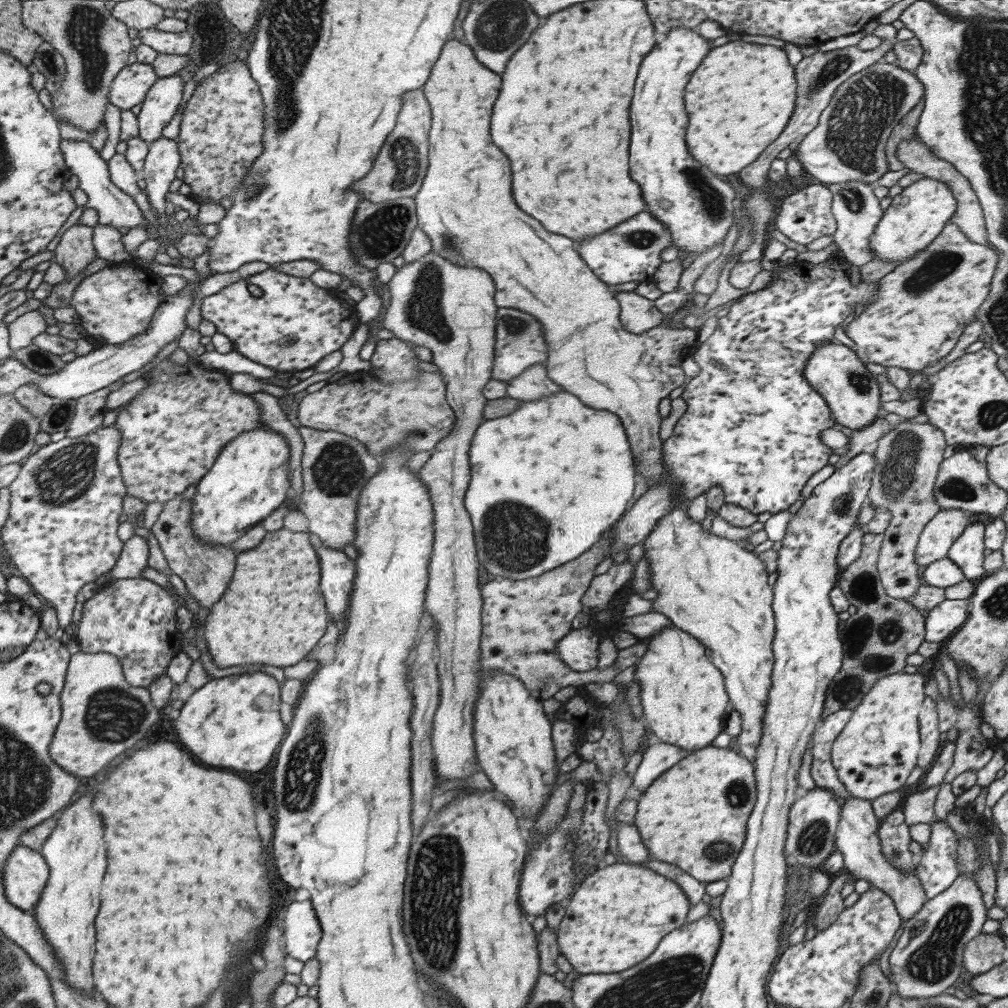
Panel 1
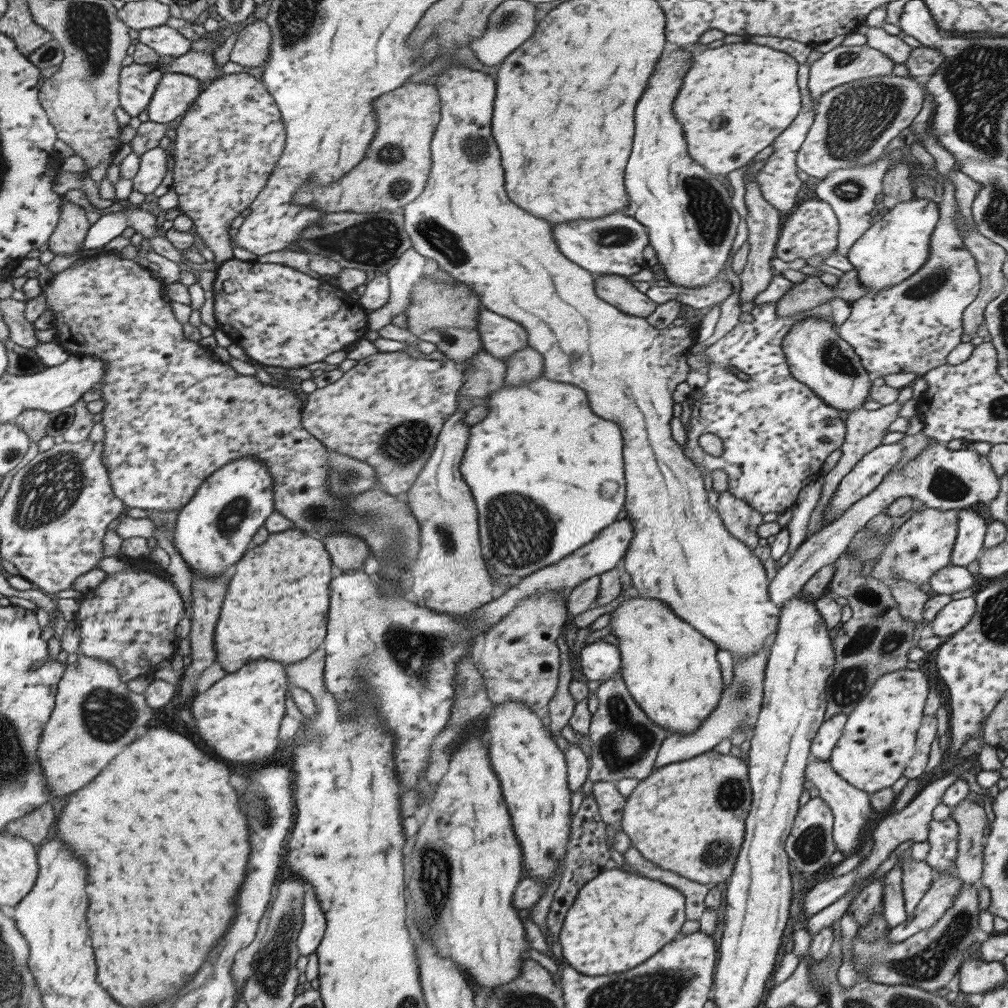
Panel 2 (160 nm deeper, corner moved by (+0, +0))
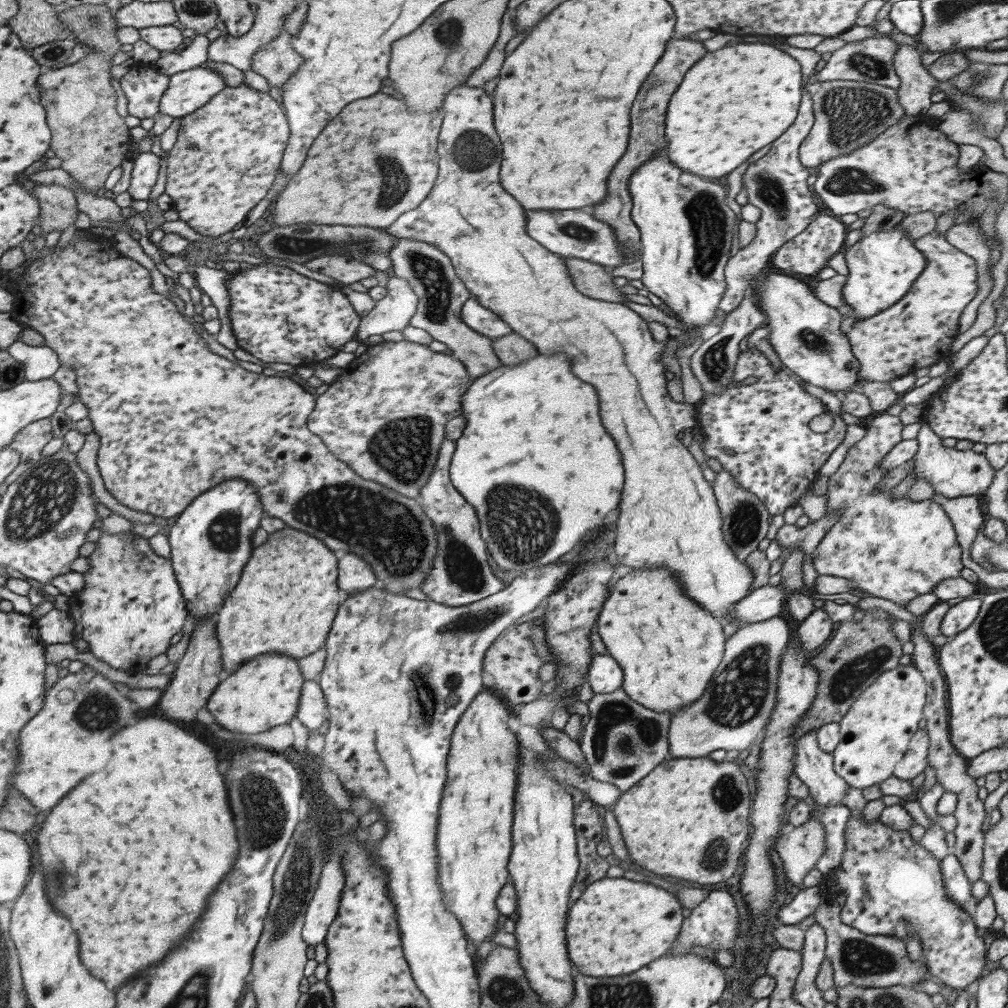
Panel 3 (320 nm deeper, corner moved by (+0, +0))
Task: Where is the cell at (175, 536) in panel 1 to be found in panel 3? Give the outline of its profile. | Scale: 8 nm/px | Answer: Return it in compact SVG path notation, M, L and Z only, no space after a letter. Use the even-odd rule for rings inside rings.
M207 615L195 620L195 626L189 637L185 653L176 664L168 684L157 702L157 710L162 711L171 721L196 720L197 712L205 708L207 698L211 696L213 688L219 684L219 672L222 670L220 646L216 639L214 624L217 615Z

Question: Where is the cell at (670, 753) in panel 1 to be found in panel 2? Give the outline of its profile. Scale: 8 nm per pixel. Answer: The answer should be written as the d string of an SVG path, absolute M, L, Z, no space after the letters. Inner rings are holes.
M775 632L765 637L762 647L757 649L752 655L749 655L742 661L733 661L732 678L729 685L723 685L716 707L699 723L699 726L688 735L679 733L669 733L664 739L654 760L652 770L657 770L665 764L676 763L688 758L693 758L701 753L712 751L721 740L729 740L731 734L736 730L738 724L750 726L753 729L758 712L760 711L762 694L764 668L769 652L769 647L774 641Z

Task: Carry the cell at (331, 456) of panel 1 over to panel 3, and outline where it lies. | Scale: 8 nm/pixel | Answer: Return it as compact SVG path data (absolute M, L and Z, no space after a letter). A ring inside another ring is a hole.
M348 552L338 555L337 586L346 594L360 592L377 584L371 567L356 554Z

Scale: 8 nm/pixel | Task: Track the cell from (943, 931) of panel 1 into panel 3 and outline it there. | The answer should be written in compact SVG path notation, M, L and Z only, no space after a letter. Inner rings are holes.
M823 897L813 912L815 922L824 930L826 938L824 958L827 958L829 965L831 965L833 989L841 989L841 987L847 985L861 988L887 988L889 986L903 985L915 988L916 984L928 979L929 975L927 975L926 979L923 978L923 976L925 976L925 970L928 973L927 967L925 967L925 961L923 961L923 956L920 955L916 962L909 960L903 940L899 940L894 936L883 936L882 934L875 936L863 934L843 924L840 921L838 910L839 904L834 898Z

